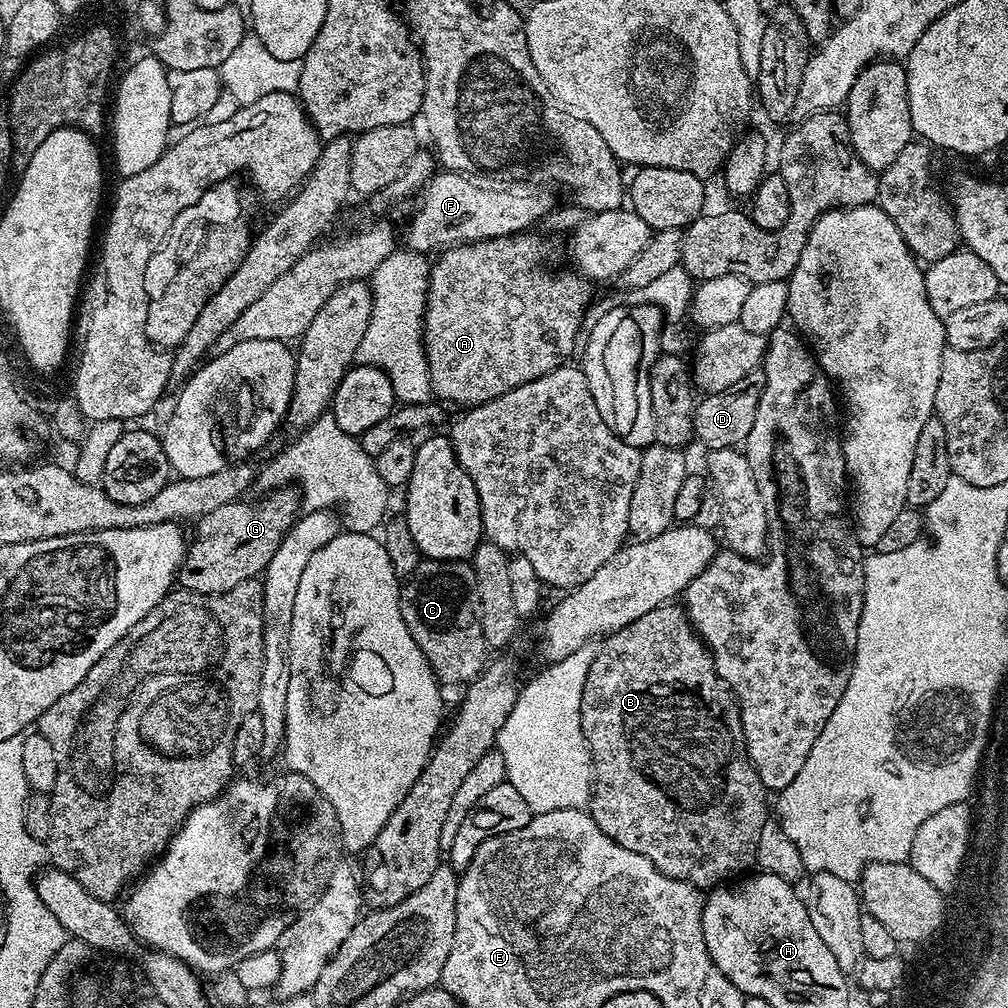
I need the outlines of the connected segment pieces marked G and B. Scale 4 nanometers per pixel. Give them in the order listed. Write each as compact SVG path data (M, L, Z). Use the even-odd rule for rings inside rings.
M292 486L269 491L257 504L244 503L227 504L195 521L196 537L191 537L178 573L183 591L220 596L238 582L257 579L302 512L302 497Z
M669 602L650 610L650 614L642 614L632 624L618 629L617 632L603 637L604 644L595 649L592 665L586 678L586 686L582 690L582 706L580 717L584 727L584 737L588 749L592 752L594 783L590 801L590 815L594 822L618 846L626 850L634 850L634 854L642 854L658 871L675 880L681 880L701 890L712 890L741 874L747 873L748 867L756 864L758 840L761 837L763 824L770 820L768 815L769 789L765 788L762 778L754 770L748 757L740 706L732 695L727 684L716 673L716 663L707 644L696 635L688 620L688 613L679 603Z

